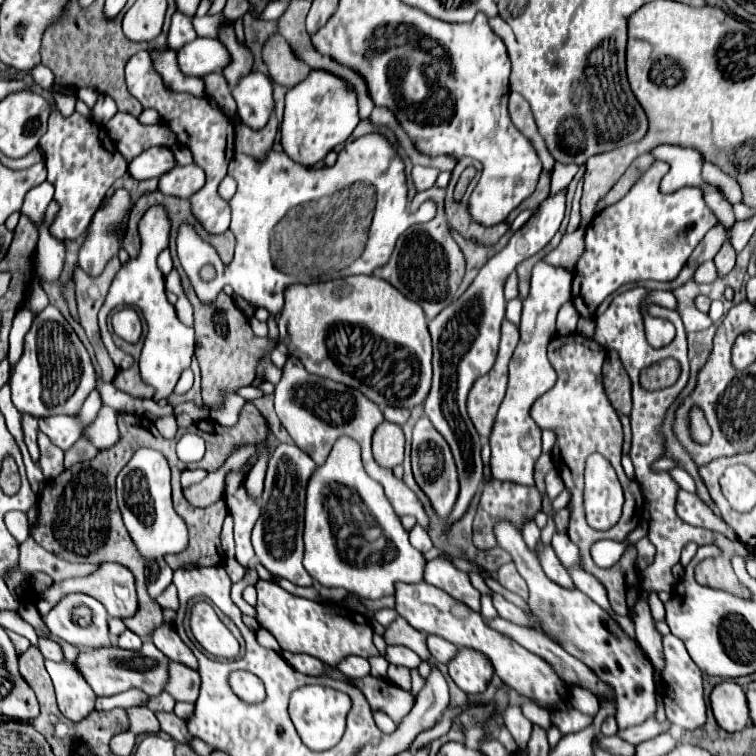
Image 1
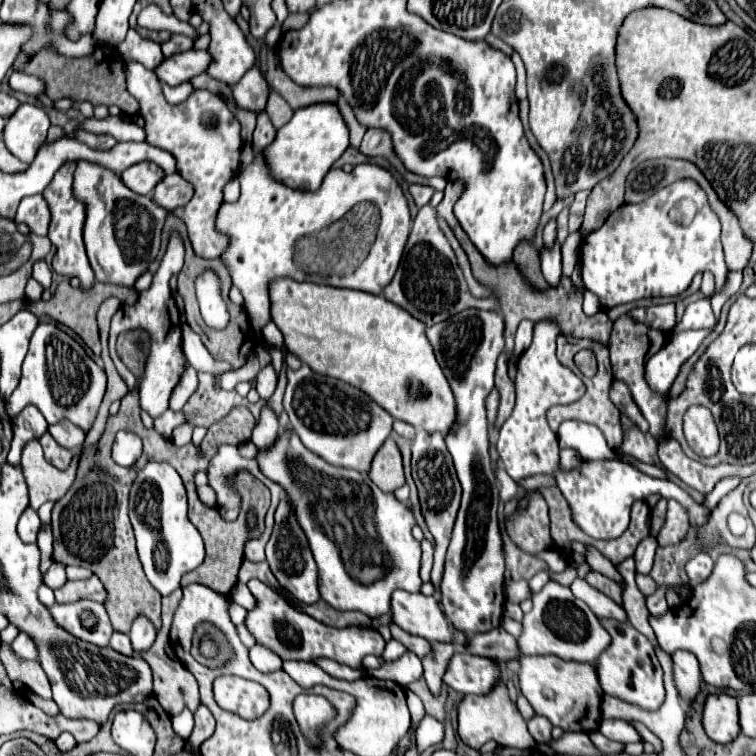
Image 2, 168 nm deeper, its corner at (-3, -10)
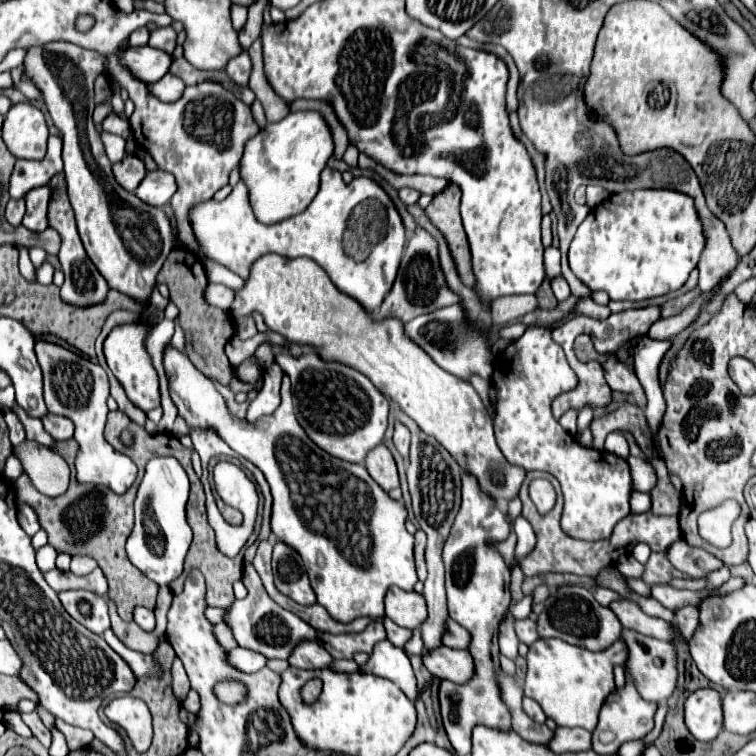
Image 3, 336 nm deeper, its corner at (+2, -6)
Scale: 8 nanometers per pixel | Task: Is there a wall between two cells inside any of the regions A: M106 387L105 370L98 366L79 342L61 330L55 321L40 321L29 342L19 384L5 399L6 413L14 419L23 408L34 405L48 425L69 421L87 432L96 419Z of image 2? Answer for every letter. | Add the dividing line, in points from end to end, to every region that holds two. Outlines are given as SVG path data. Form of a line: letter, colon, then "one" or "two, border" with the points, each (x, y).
A: one

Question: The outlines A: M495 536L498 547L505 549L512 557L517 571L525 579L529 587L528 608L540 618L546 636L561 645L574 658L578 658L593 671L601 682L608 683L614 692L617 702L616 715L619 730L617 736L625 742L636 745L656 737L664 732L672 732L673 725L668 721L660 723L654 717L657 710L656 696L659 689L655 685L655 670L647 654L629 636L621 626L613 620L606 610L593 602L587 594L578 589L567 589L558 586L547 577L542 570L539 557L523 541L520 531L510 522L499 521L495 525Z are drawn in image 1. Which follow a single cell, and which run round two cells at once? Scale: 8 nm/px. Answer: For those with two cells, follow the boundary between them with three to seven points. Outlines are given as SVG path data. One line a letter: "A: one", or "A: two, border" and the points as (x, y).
A: two, border (653, 717), (648, 717), (639, 724), (619, 729)

